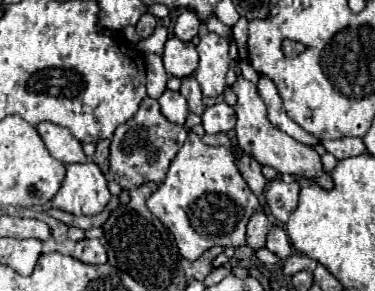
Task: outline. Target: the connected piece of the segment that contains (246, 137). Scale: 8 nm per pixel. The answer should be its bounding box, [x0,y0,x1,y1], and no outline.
[232,76,334,190]

